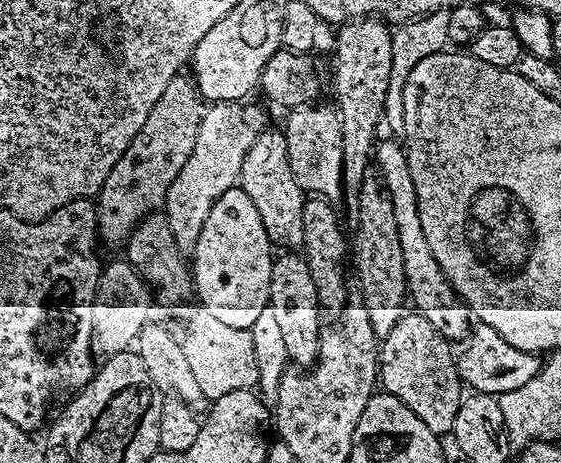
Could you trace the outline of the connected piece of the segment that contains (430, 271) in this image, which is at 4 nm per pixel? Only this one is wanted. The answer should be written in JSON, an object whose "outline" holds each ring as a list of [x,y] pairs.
{"outline":[[[398,140],[389,141],[377,143],[373,161],[376,163],[376,170],[378,166],[379,172],[377,171],[377,173],[380,175],[380,181],[392,200],[392,208],[396,211],[396,232],[400,232],[400,248],[404,252],[404,276],[406,277],[406,293],[409,301],[412,303],[413,309],[417,313],[423,314],[428,320],[428,324],[432,324],[432,328],[436,328],[436,332],[440,332],[448,340],[465,339],[469,335],[472,325],[470,308],[463,303],[452,283],[444,276],[436,256],[432,256],[432,248],[428,248],[428,236],[424,236],[424,224],[420,224],[420,204],[416,196],[416,184],[412,184],[412,172],[408,168],[403,143]]]}

